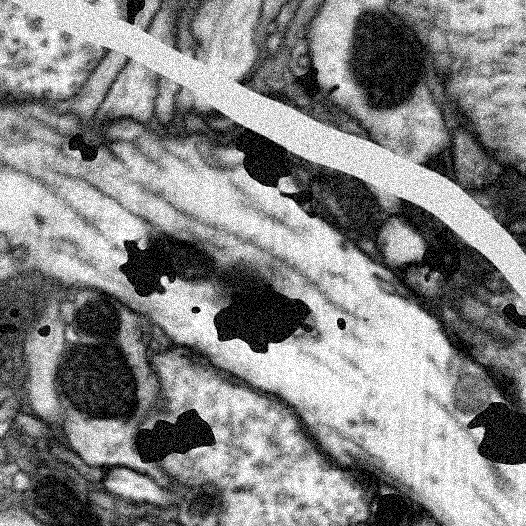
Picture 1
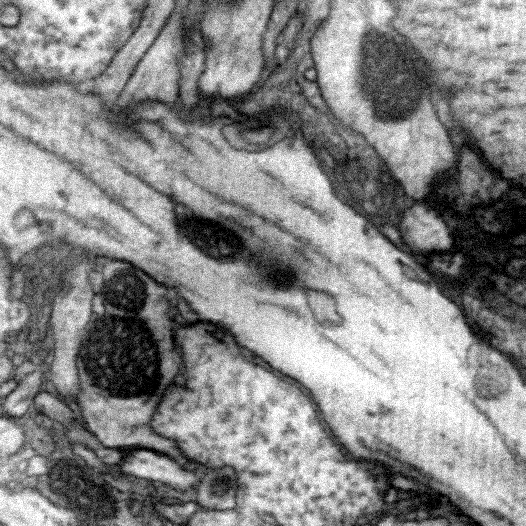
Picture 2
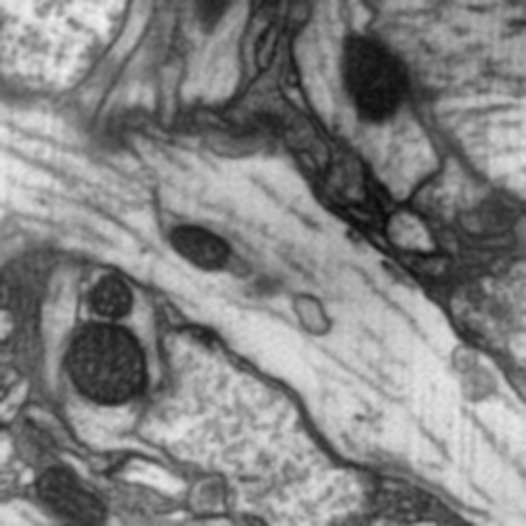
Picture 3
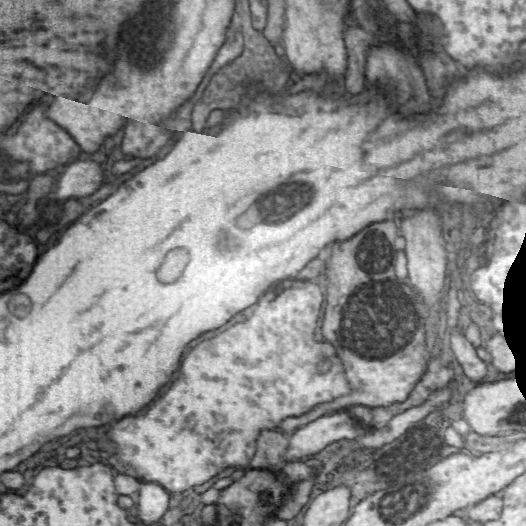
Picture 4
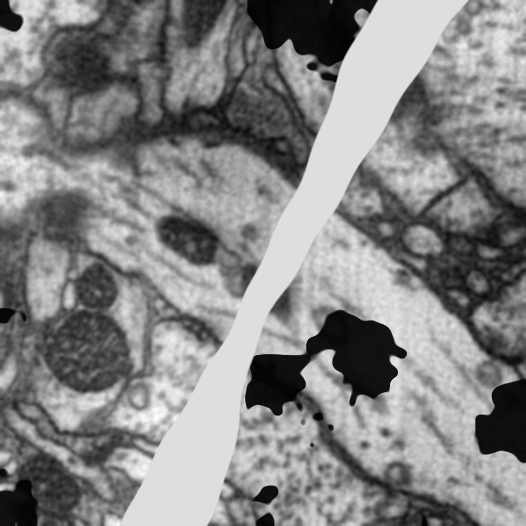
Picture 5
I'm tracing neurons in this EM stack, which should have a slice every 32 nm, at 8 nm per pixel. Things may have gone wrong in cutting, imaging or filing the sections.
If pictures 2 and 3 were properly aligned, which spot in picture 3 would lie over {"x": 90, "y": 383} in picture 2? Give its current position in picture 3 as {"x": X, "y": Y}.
{"x": 78, "y": 392}

